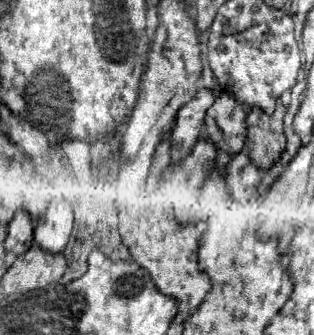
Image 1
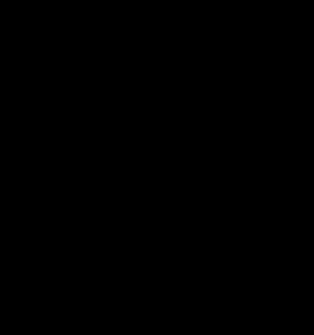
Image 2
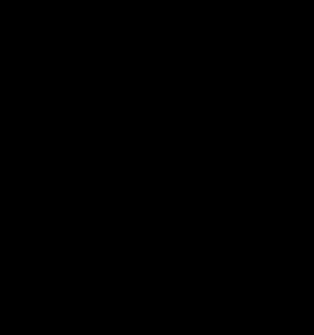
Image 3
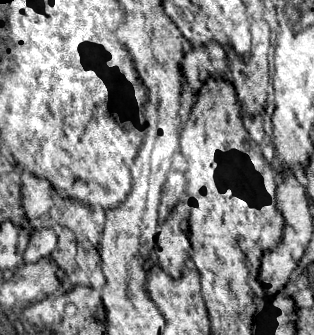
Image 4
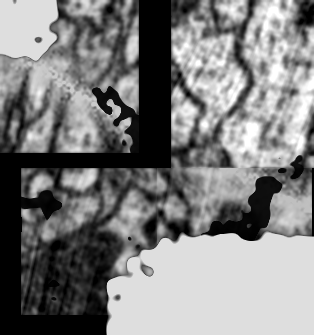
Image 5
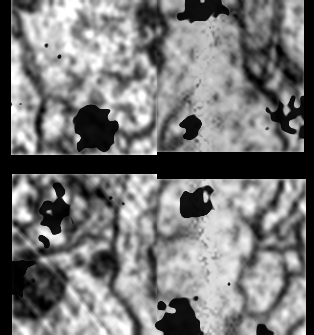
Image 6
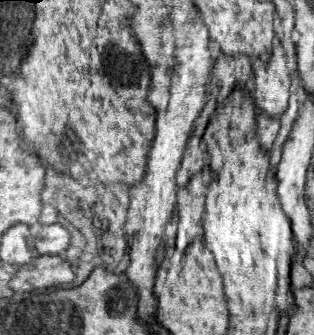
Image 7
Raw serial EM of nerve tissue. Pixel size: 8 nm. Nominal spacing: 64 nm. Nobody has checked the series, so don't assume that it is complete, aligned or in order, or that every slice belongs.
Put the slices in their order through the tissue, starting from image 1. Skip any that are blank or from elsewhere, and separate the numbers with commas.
1, 5, 7, 6, 4

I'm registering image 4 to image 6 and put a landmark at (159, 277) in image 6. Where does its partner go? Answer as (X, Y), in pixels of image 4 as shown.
(169, 307)

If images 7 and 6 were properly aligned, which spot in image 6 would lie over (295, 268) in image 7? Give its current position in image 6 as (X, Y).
(267, 228)

